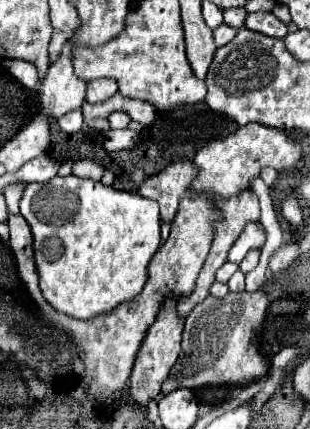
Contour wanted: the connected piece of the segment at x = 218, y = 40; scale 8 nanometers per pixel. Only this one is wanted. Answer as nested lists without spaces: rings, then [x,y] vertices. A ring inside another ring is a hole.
[[[223,23],[221,27],[217,27],[215,31],[213,31],[213,35],[215,35],[215,45],[217,47],[223,47],[223,45],[227,45],[233,37],[235,37],[235,29],[233,27],[229,27],[227,23]]]

